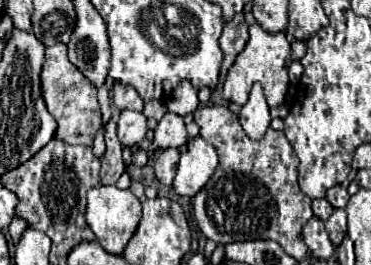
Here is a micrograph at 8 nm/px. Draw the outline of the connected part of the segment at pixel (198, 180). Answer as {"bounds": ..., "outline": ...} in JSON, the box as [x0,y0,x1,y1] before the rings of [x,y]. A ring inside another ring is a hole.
{"bounds":[173,135,219,197],"outline":[[[201,135],[189,139],[187,151],[181,153],[173,189],[179,195],[193,197],[211,179],[217,165],[219,165],[219,155],[209,141],[205,141]]]}

